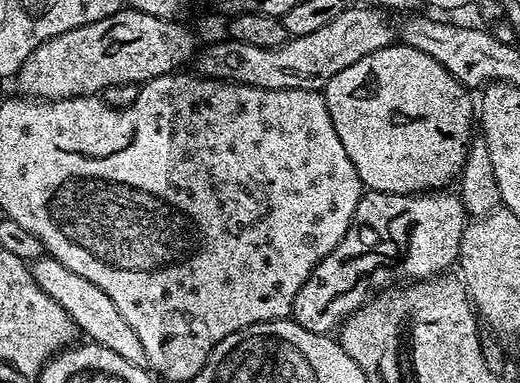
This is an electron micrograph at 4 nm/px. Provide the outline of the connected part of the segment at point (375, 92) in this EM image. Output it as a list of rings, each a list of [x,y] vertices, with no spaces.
[[[398,41],[384,49],[376,49],[376,53],[368,53],[368,57],[360,57],[356,65],[348,65],[348,69],[340,69],[332,81],[324,89],[326,96],[326,108],[332,117],[332,125],[336,125],[336,133],[340,136],[340,141],[347,151],[348,157],[352,157],[352,165],[356,165],[356,173],[360,177],[363,188],[372,191],[383,191],[393,195],[413,195],[415,193],[429,193],[439,189],[446,189],[457,180],[462,173],[462,166],[466,160],[466,148],[472,142],[470,126],[476,123],[476,103],[470,100],[471,92],[440,61],[432,61],[428,53],[420,53],[420,49],[407,47],[405,43]]]

